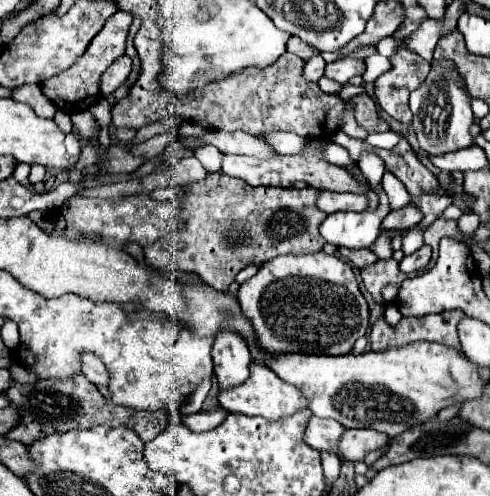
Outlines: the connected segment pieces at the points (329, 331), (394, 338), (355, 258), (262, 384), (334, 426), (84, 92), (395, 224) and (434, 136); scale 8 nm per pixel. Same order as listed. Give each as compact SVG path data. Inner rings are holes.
M323 251L309 255L281 255L263 263L255 277L245 281L237 293L243 315L253 323L257 345L271 355L313 353L313 355L347 355L353 343L369 328L370 309L359 291L355 273L349 263Z
M445 311L437 315L423 317L403 317L397 325L389 325L385 317L379 317L373 323L369 333L369 347L381 351L393 345L405 345L411 341L435 341L461 351L457 339L457 323L463 317L463 311Z
M339 247L339 255L345 257L347 261L351 261L359 269L369 267L369 265L373 265L377 261L375 253L371 253L369 249L347 249L347 247Z
M251 361L249 365L249 379L237 387L229 387L225 391L219 393L219 405L223 409L227 409L229 413L243 413L243 415L261 415L265 419L279 419L279 417L285 417L285 415L293 415L295 411L299 409L305 409L307 403L301 395L301 391L285 381L281 381L267 365L263 363L257 363L257 361Z
M313 415L303 433L303 441L317 451L335 451L339 455L337 441L343 435L343 431L345 431L345 427L339 425L339 421Z
M125 11L113 13L107 19L107 23L103 25L103 29L93 37L87 51L79 57L79 61L73 67L69 67L67 71L61 71L59 75L41 83L43 95L47 99L51 99L51 103L65 113L77 113L77 111L89 109L101 95L101 75L119 55L125 53L125 39L127 39L131 21L133 21L131 13L125 13Z
M407 205L403 209L397 209L397 211L389 211L387 217L383 219L381 227L383 229L413 229L419 221L421 221L421 213L417 207L413 205Z
M435 61L433 69L427 75L425 83L411 93L411 111L413 111L413 131L419 141L419 149L425 155L445 155L449 151L465 149L473 143L471 125L473 125L473 111L469 105L467 91L451 81L445 75L445 69L453 69L451 61Z

